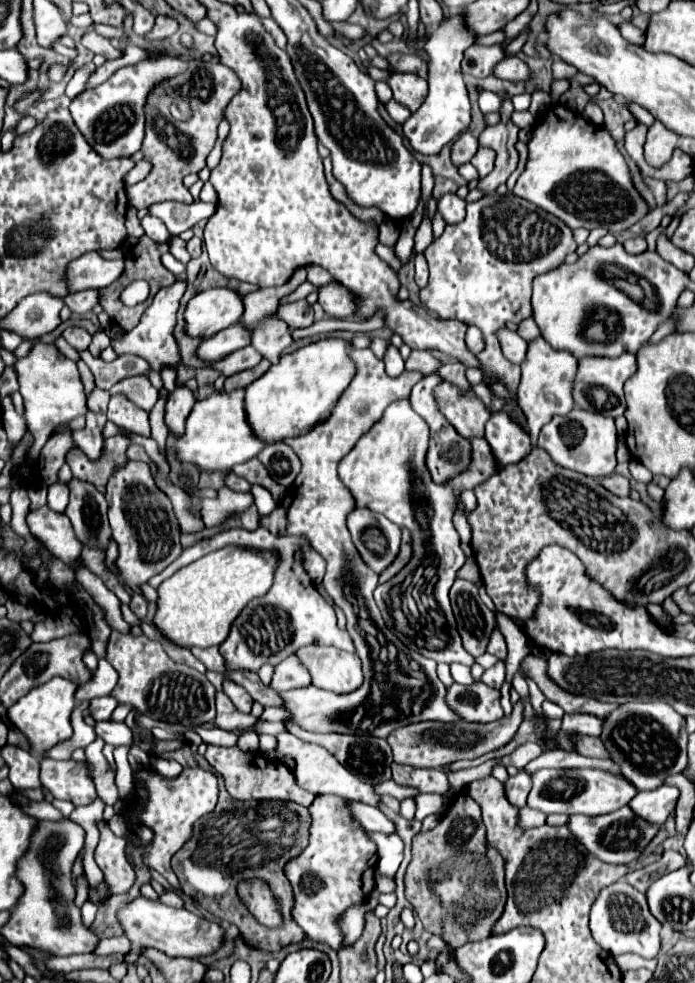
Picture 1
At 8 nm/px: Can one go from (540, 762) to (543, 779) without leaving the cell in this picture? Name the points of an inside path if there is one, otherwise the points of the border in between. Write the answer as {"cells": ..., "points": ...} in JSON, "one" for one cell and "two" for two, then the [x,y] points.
{"cells":"two","points":[[532,775],[538,772],[538,770],[543,769],[578,770],[586,768],[595,768],[622,777],[623,779]]}

